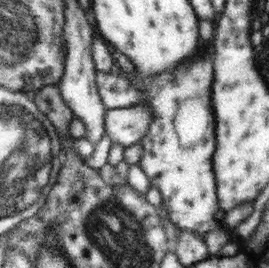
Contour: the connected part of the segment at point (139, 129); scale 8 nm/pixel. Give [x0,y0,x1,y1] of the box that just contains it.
[106,106,153,148]

